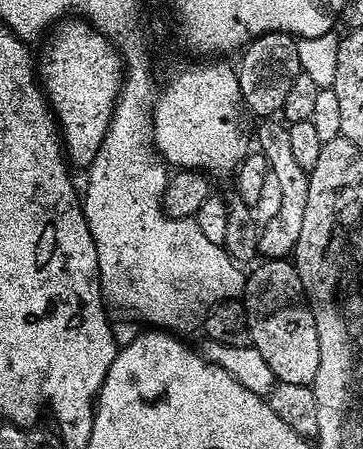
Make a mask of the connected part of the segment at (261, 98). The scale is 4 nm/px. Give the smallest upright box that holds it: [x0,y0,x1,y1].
[235,31,302,117]

